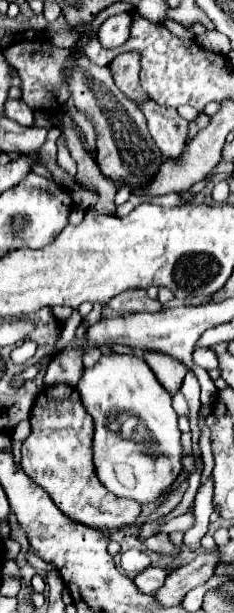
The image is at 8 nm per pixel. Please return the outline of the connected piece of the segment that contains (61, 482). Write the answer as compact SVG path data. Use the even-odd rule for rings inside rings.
M67 384L49 386L39 392L31 410L31 434L21 446L21 470L51 496L63 514L85 526L109 532L111 528L123 528L135 522L141 506L135 500L115 496L99 482L93 466L91 440L93 420L83 408L77 390Z

